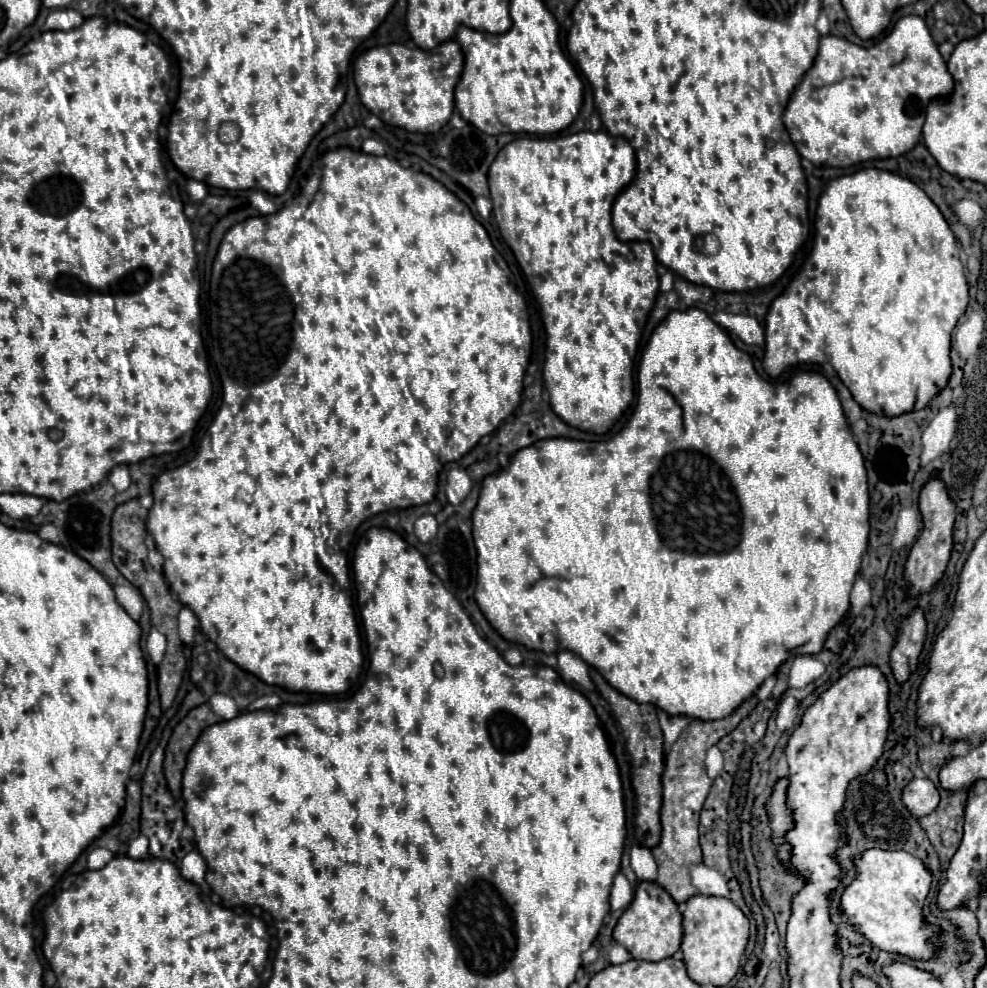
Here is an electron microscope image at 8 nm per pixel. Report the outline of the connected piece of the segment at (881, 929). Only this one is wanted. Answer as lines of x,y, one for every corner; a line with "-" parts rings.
866,850
862,858
856,864
858,878
844,890
842,894
842,910
850,916
850,922
858,926
858,930
878,948
894,954
902,954
914,960
934,960
938,956
938,950
942,948
942,940
938,938
942,930
936,924
930,924
922,916
922,908
926,902
926,896
932,886
932,872
926,868
926,864
912,854
906,852
888,852
888,850

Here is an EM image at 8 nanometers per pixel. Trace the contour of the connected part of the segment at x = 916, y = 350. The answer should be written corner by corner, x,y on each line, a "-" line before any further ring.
862,168
854,174
836,178
828,184
824,194
820,196
818,210
816,210
816,236
814,246
796,274
796,278
790,282
788,290
776,298
768,310
766,316
766,348
764,348
764,368
772,378
780,378
788,368
794,368
798,364
832,364
838,372
844,386
850,390
854,400
872,414
882,416
902,416
912,410
926,408
932,398
942,390
950,376
952,376
952,360
950,360
950,334
958,322
958,318
966,312
970,294
968,294
968,282
964,274
964,266
960,262
960,252
956,246
956,236
952,234
950,226
946,224
942,212
934,206
934,202
910,180
900,178
892,172
876,170
876,168

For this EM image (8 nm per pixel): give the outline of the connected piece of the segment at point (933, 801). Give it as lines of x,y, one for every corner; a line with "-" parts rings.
914,778
902,792
904,806
918,818
928,816
940,804
940,792
928,778

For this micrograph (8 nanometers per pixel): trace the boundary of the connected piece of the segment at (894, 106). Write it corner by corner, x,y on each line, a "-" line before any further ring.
904,16
896,22
892,32
872,48
860,48
836,36
822,36
814,66
796,86
784,110
784,126
800,156
814,166
848,168
868,160
898,158
920,142
926,106
934,98
948,98
952,90
954,80
946,70
946,62
926,22
920,16

